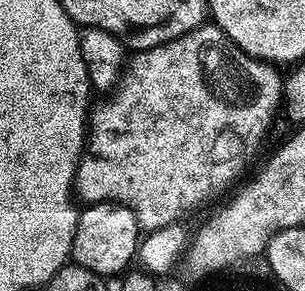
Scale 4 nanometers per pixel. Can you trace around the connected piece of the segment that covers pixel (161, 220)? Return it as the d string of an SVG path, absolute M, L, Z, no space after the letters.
M215 24L199 26L153 50L133 53L114 98L91 111L86 153L76 169L75 193L88 204L117 202L130 208L144 232L179 223L187 210L235 178L248 150L263 136L272 112L282 102L282 76L274 70L233 46Z

